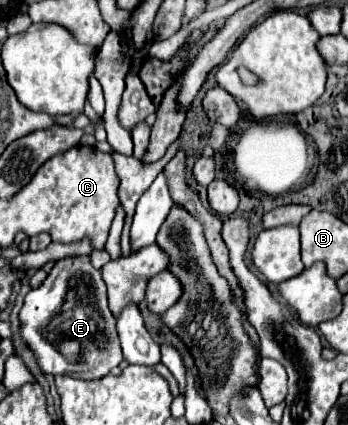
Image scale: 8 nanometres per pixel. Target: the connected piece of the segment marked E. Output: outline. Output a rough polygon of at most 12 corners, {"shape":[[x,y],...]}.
{"shape":[[58,260],[18,312],[44,374],[106,376],[122,362],[106,284]]}

